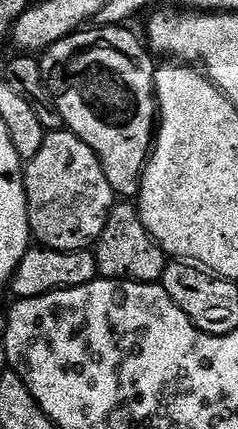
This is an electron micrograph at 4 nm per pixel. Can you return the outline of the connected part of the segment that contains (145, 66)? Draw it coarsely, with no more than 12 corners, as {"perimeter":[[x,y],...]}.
{"perimeter":[[118,25],[39,58],[42,79],[136,199],[158,128],[157,62]]}

